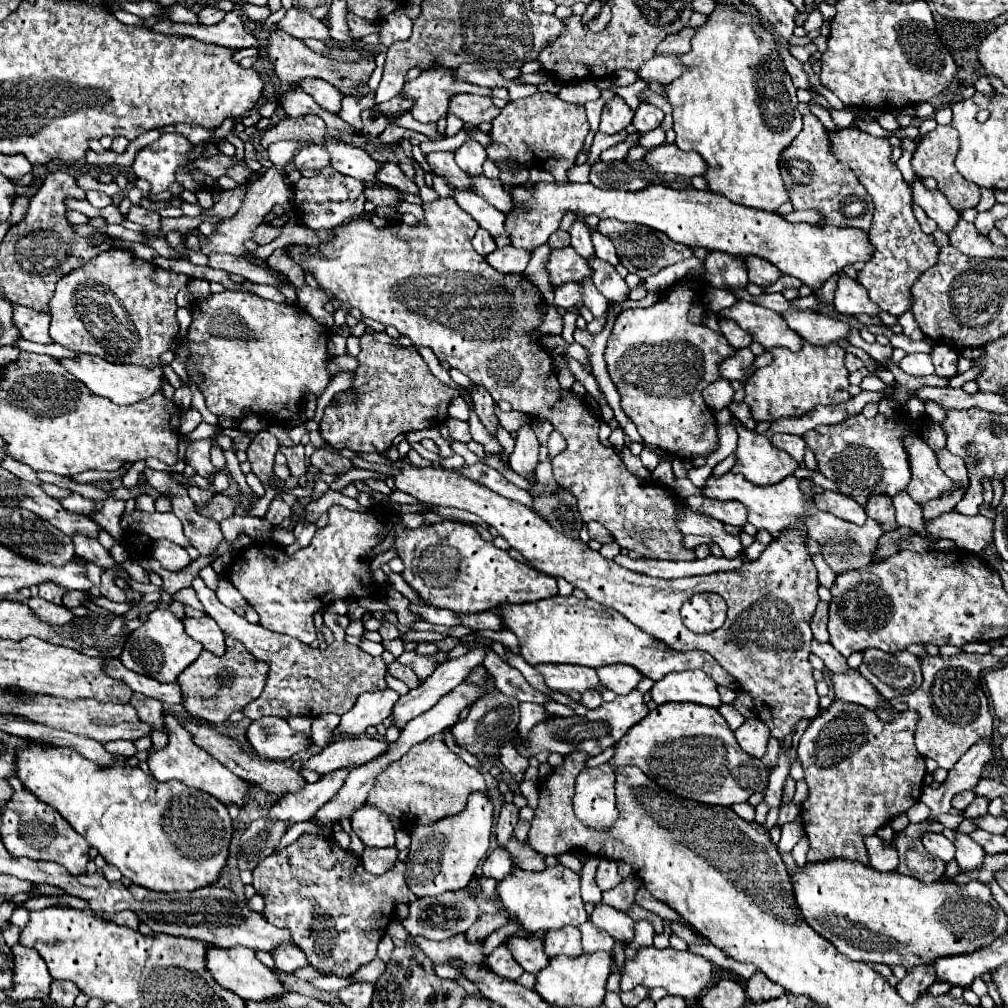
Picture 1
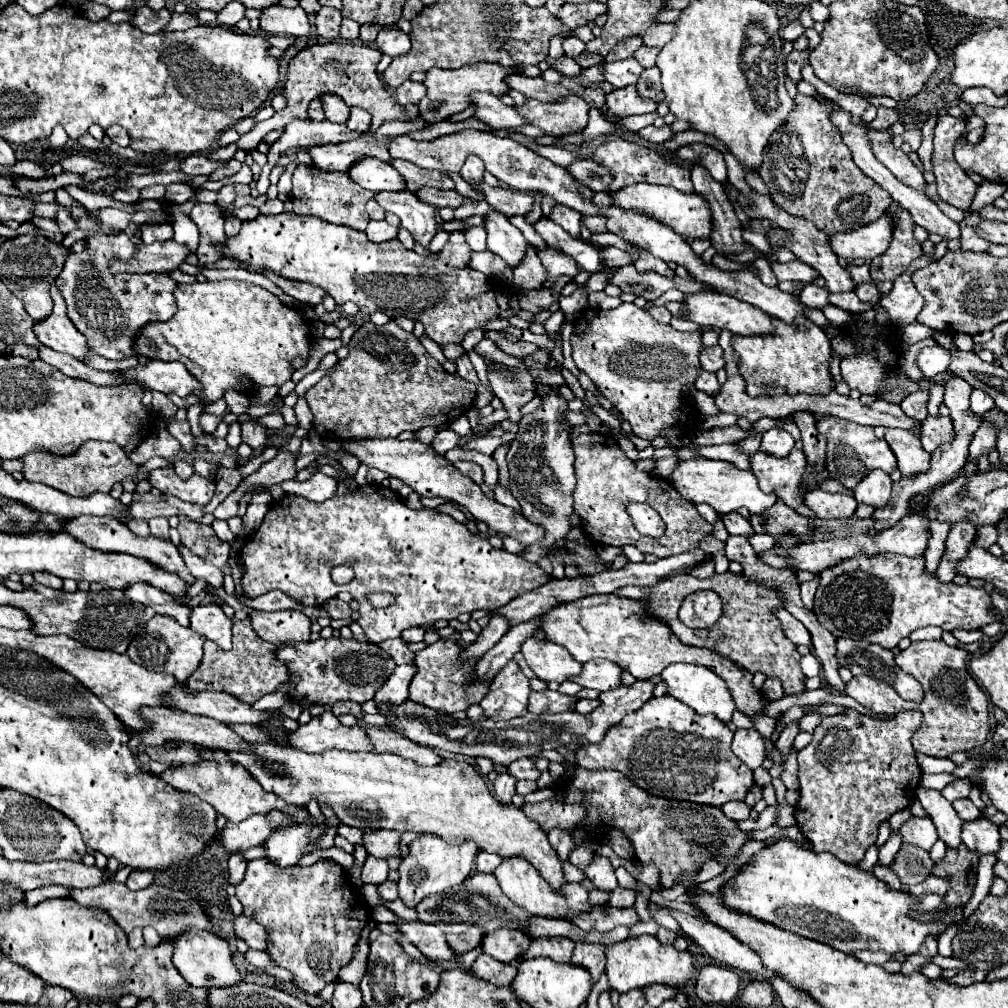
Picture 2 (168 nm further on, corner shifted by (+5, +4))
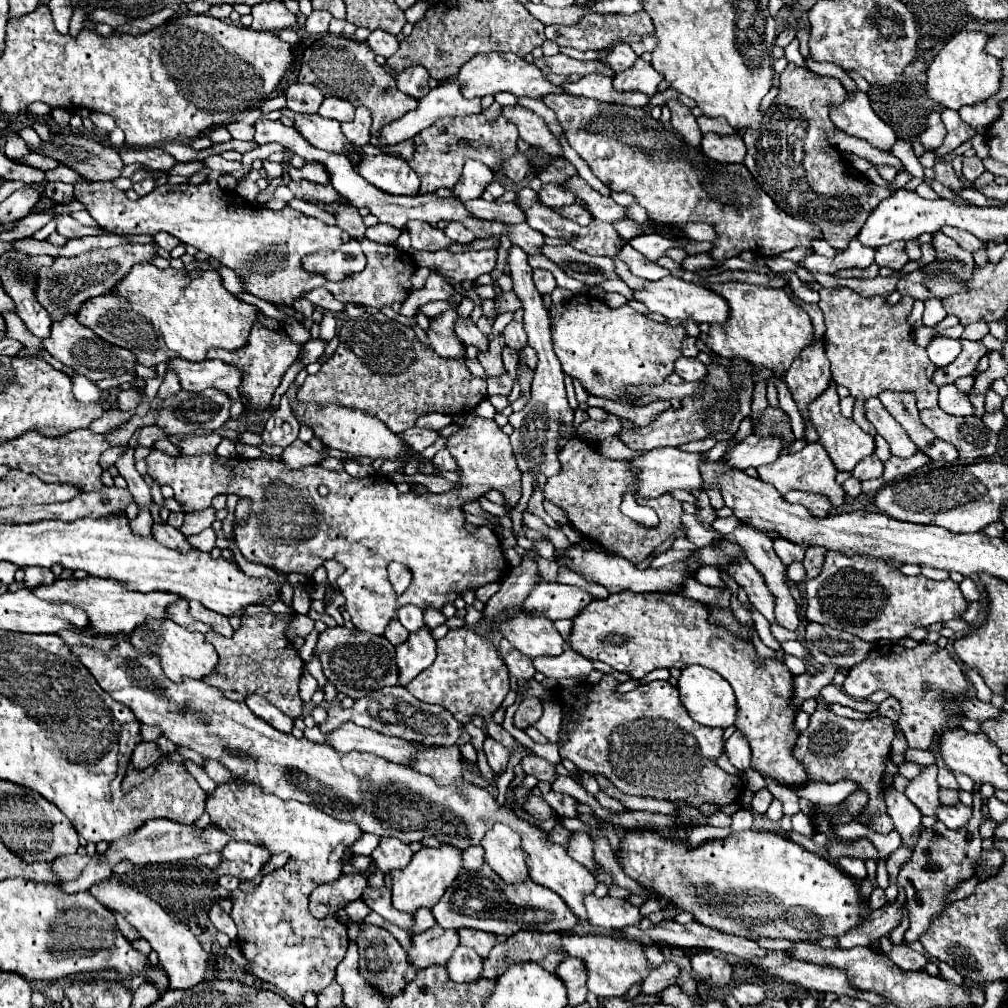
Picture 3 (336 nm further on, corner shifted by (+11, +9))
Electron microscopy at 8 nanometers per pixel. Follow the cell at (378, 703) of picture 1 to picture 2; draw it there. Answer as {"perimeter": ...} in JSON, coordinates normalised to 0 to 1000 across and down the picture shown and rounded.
{"perimeter":[[[403,659],[401,661],[393,661],[391,667],[389,667],[389,671],[381,677],[381,681],[377,685],[373,685],[371,696],[375,700],[381,698],[381,696],[395,700],[401,694],[405,694],[405,679],[407,679],[411,667],[413,667],[411,659],[409,661],[407,659],[405,661]]]}

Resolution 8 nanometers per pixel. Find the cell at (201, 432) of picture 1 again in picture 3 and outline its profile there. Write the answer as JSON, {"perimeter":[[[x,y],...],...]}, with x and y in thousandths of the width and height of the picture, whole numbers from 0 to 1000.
{"perimeter":[[[111,443],[101,449],[101,465],[107,465],[115,459],[115,455],[121,451],[121,443]]]}

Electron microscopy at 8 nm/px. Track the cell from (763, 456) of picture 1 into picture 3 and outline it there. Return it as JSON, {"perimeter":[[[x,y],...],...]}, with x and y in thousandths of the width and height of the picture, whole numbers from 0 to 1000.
{"perimeter":[[[802,439],[796,447],[792,449],[778,449],[776,453],[772,453],[768,459],[764,461],[756,461],[752,463],[754,475],[768,481],[772,489],[782,489],[782,487],[802,487],[802,489],[815,489],[823,495],[825,503],[833,503],[839,497],[839,487],[835,485],[835,481],[829,477],[829,469],[831,465],[827,463],[827,459],[823,459],[823,453],[819,451],[817,443],[813,443],[813,439]]]}

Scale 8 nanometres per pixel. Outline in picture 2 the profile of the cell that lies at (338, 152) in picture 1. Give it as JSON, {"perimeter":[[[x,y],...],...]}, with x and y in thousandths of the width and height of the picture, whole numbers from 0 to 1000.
{"perimeter":[[[363,155],[361,159],[349,163],[345,173],[349,175],[349,179],[353,183],[357,183],[359,187],[363,187],[371,192],[379,190],[379,188],[395,190],[395,188],[403,187],[401,177],[385,161],[379,161],[369,155]]]}

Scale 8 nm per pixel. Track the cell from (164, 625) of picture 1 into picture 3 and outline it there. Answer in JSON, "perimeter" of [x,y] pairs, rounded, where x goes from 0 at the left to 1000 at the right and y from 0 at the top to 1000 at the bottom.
{"perimeter":[[[151,616],[151,618],[141,620],[141,622],[133,624],[129,638],[131,638],[131,642],[135,642],[141,648],[159,650],[163,668],[175,678],[179,678],[183,672],[202,674],[202,672],[214,668],[214,662],[216,662],[216,648],[208,638],[204,638],[204,632],[200,628],[185,626],[183,622],[175,620],[173,616]]]}

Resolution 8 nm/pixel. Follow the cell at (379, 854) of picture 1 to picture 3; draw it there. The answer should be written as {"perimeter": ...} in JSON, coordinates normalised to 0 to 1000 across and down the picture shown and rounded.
{"perimeter":[[[339,868],[333,874],[319,876],[319,880],[313,880],[308,888],[308,906],[313,912],[321,912],[357,892],[361,880],[363,872],[359,868]]]}

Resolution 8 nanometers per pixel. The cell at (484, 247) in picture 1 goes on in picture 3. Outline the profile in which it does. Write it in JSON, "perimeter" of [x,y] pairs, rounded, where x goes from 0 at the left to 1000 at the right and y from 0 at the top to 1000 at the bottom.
{"perimeter":[[[450,219],[450,221],[444,221],[444,225],[440,227],[440,231],[442,231],[446,237],[454,239],[454,241],[466,241],[466,239],[472,237],[468,229],[464,229],[458,221],[452,221],[452,219]]]}

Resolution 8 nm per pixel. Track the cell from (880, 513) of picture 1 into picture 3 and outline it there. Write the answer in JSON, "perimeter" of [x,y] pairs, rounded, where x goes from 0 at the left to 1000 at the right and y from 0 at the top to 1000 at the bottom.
{"perimeter":[[[863,451],[863,453],[855,455],[855,457],[847,463],[847,467],[845,467],[845,471],[847,471],[849,475],[853,475],[853,477],[875,473],[875,469],[877,469],[877,459],[875,459],[869,451]]]}

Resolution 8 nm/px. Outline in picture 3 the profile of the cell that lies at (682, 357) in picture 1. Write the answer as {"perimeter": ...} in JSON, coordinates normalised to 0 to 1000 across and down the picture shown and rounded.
{"perimeter":[[[569,293],[558,303],[546,303],[548,340],[558,368],[577,380],[593,394],[623,400],[621,384],[655,382],[669,368],[669,358],[677,354],[675,340],[681,334],[677,322],[649,320],[625,303],[605,307],[587,293]]]}

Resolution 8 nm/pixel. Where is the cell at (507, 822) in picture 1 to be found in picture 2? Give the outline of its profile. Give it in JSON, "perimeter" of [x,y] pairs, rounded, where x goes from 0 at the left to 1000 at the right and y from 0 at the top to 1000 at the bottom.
{"perimeter":[[[494,768],[490,776],[490,786],[498,798],[506,798],[508,790],[512,788],[512,774],[506,768]]]}

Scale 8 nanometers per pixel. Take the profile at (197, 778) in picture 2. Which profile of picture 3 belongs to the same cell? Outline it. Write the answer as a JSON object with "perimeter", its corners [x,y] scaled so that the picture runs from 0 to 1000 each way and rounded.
{"perimeter":[[[222,777],[214,781],[214,787],[204,793],[204,807],[208,809],[208,818],[218,820],[220,824],[228,826],[230,832],[252,836],[258,840],[264,840],[270,848],[286,846],[288,852],[282,860],[266,866],[260,876],[254,880],[252,886],[242,886],[238,882],[232,884],[232,900],[228,910],[232,912],[236,920],[236,939],[240,947],[248,955],[248,965],[256,971],[274,977],[282,987],[286,987],[292,995],[300,995],[300,989],[306,983],[317,985],[323,977],[331,973],[331,963],[335,955],[341,951],[345,941],[345,922],[335,916],[329,908],[323,912],[312,912],[306,904],[306,888],[312,884],[313,878],[331,874],[339,868],[339,858],[347,856],[351,846],[347,840],[359,830],[359,822],[353,816],[341,816],[335,814],[321,805],[315,805],[315,801],[308,801],[304,797],[296,795],[280,795],[274,789],[266,789],[260,785],[260,781],[252,777]]]}

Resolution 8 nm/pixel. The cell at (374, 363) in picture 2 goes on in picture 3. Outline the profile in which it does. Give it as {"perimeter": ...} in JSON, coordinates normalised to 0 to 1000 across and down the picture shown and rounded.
{"perimeter":[[[379,311],[357,313],[355,316],[345,316],[339,320],[337,342],[333,350],[317,364],[313,372],[306,372],[302,382],[296,386],[296,398],[306,400],[335,400],[349,406],[359,406],[375,414],[387,428],[397,430],[411,424],[413,416],[423,410],[442,410],[442,412],[460,412],[466,410],[478,396],[482,396],[482,376],[470,374],[460,356],[442,356],[431,350],[415,338],[411,328],[399,322],[393,316],[387,316]]]}

